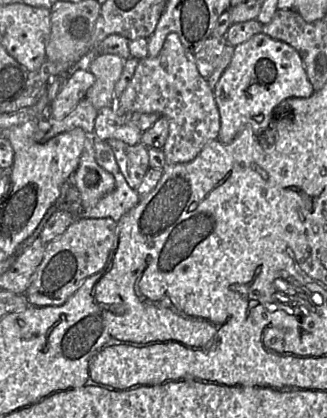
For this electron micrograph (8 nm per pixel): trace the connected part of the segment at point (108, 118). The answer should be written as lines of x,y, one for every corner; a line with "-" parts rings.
114,105
98,110
92,136
98,140
107,141
108,139
117,139
129,145
135,145
140,143
142,133
138,126
130,119
130,114
119,112
116,105

